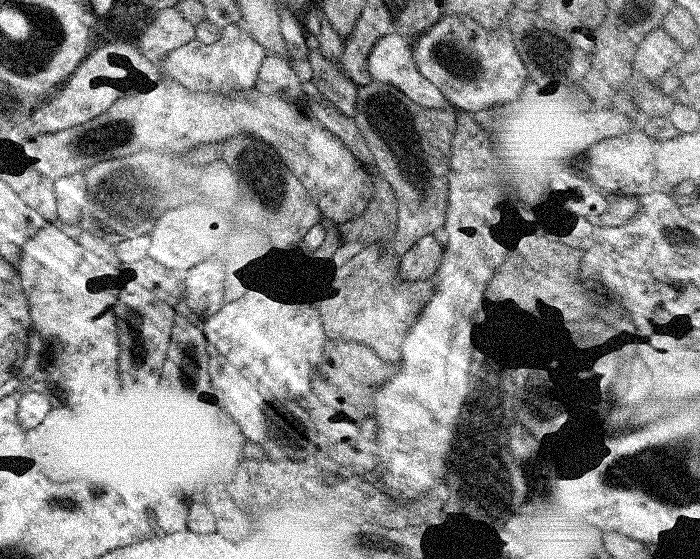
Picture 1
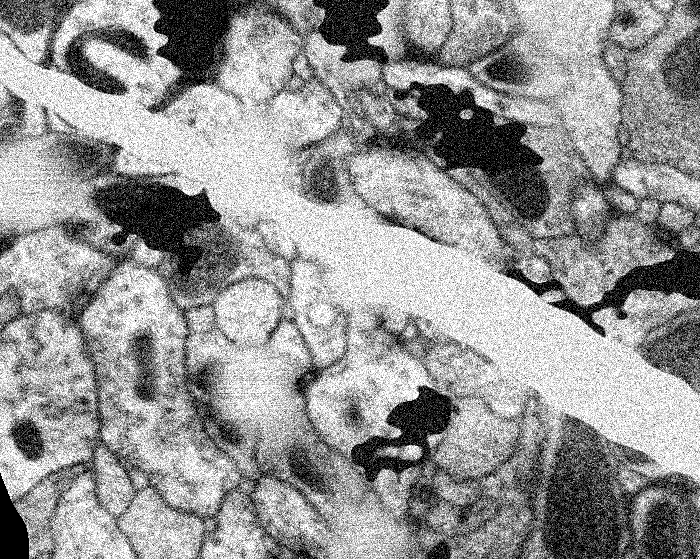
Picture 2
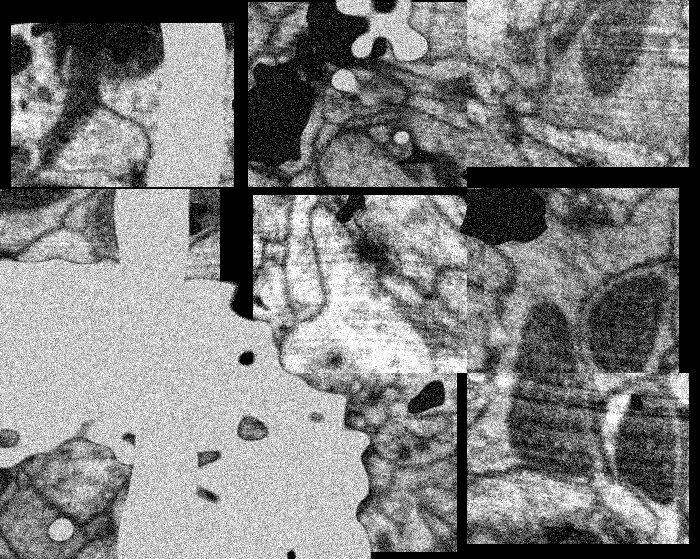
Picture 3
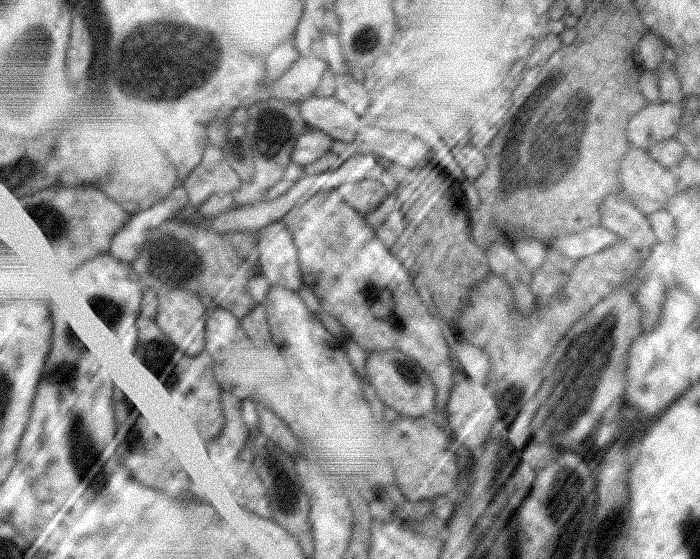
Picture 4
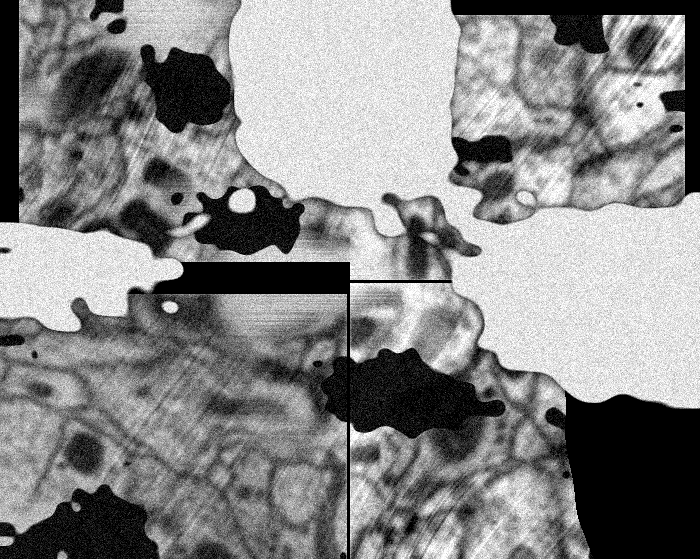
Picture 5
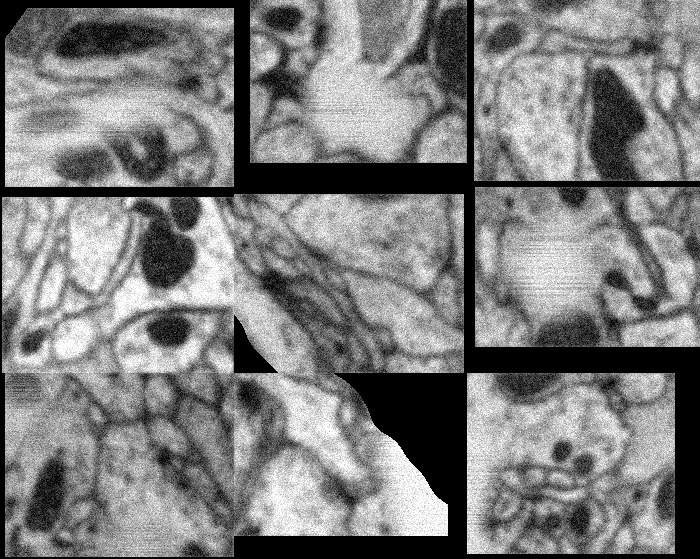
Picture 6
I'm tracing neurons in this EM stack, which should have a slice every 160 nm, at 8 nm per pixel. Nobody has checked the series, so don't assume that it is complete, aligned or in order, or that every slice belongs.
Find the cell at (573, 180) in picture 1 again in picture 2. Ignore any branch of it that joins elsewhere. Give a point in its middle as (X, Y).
(668, 184)

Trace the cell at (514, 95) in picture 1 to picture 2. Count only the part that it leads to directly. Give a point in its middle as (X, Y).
(517, 70)

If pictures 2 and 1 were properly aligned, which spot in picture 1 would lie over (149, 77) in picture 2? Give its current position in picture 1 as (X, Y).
(56, 46)

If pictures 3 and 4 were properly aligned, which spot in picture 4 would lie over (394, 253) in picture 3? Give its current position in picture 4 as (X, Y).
(346, 336)

